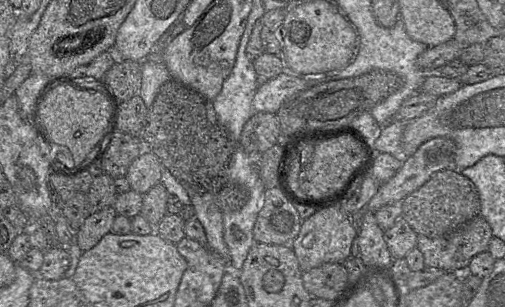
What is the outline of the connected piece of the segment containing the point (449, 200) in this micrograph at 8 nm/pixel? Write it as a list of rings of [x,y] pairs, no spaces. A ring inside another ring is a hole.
[[[447,168],[435,172],[420,188],[401,204],[401,217],[417,235],[437,238],[447,235],[480,215],[480,198],[476,186],[461,170]]]

